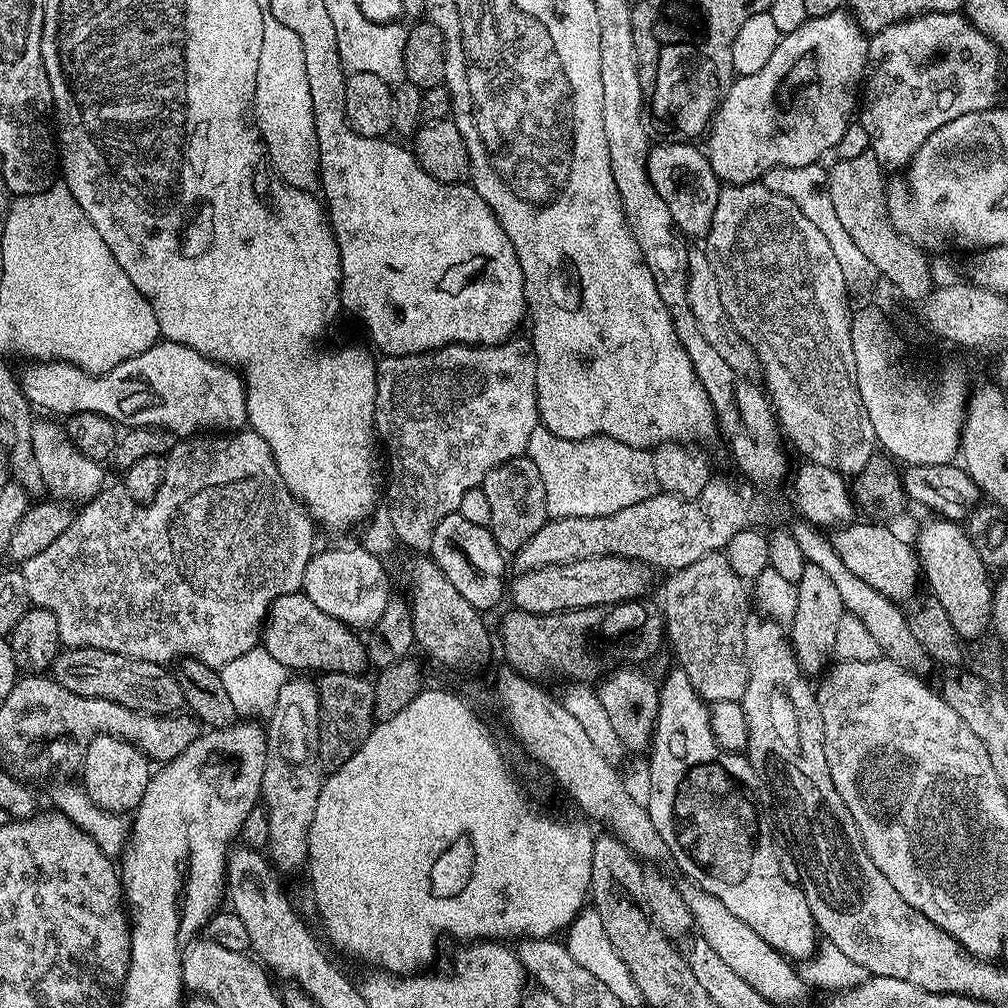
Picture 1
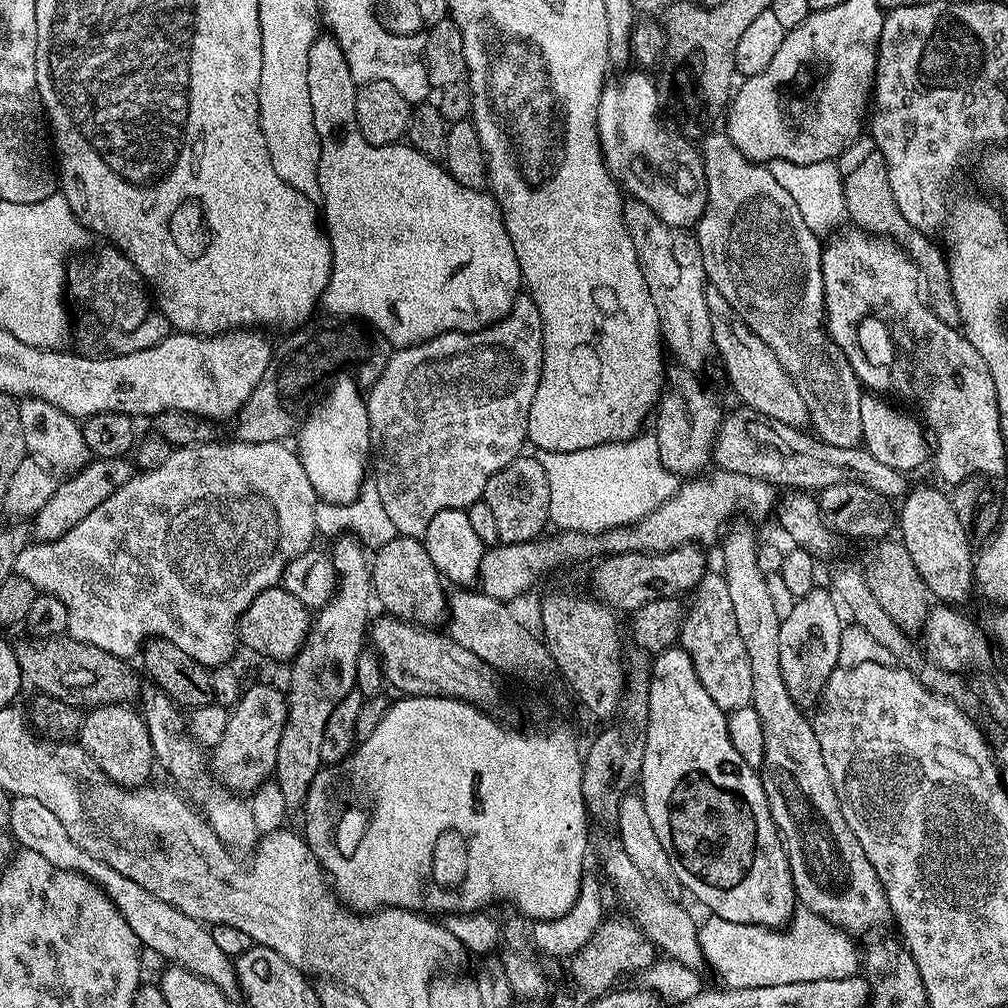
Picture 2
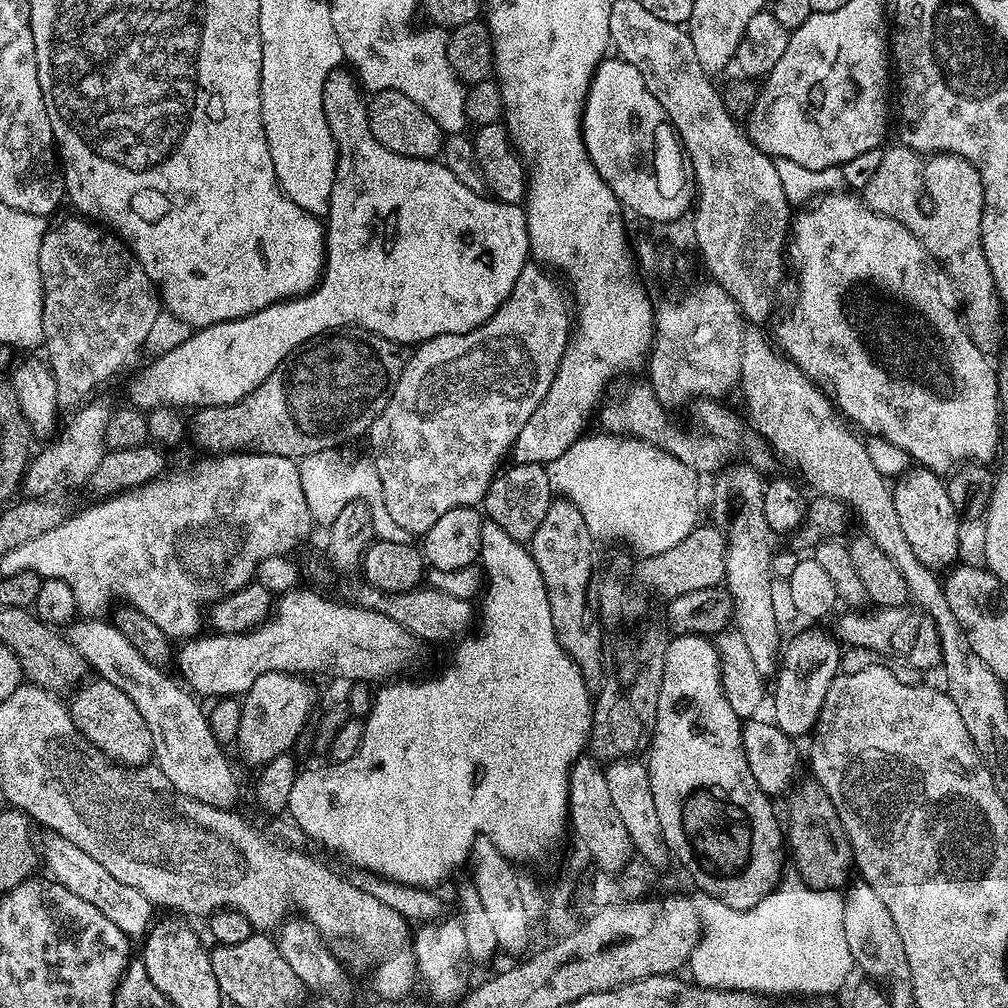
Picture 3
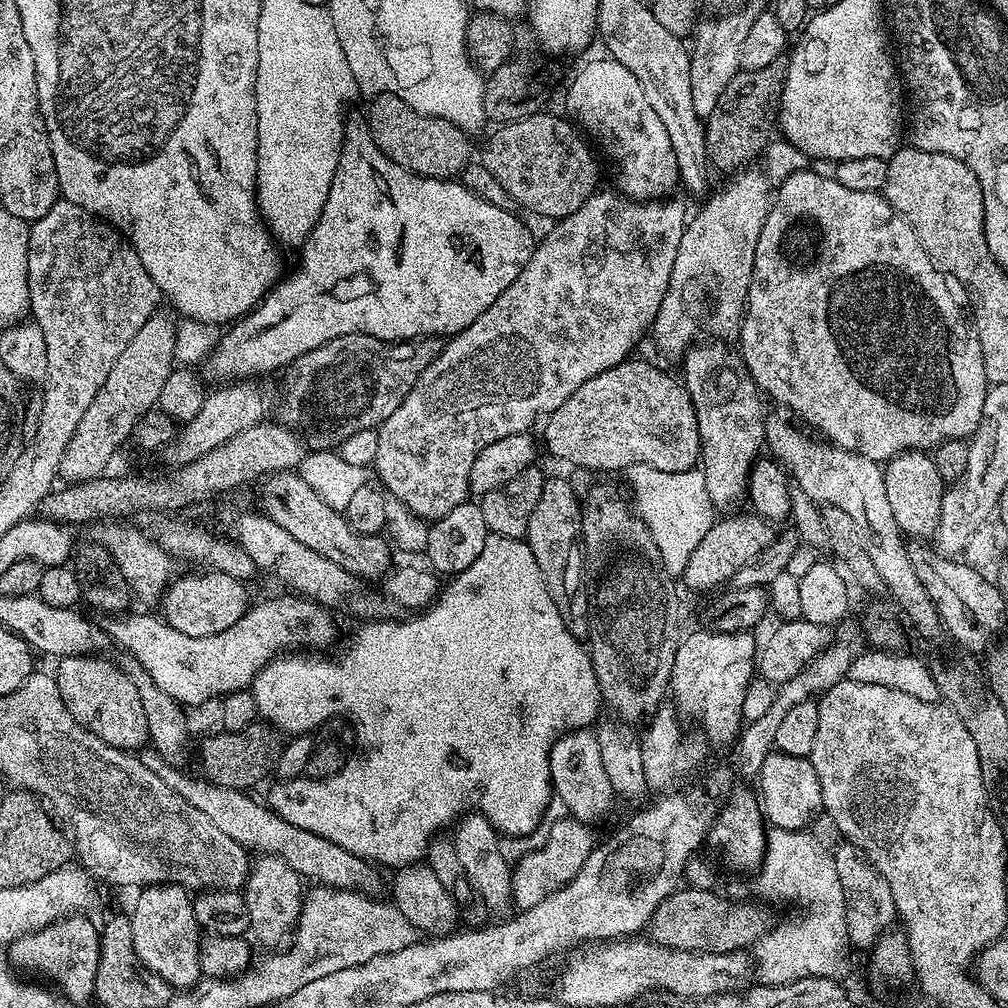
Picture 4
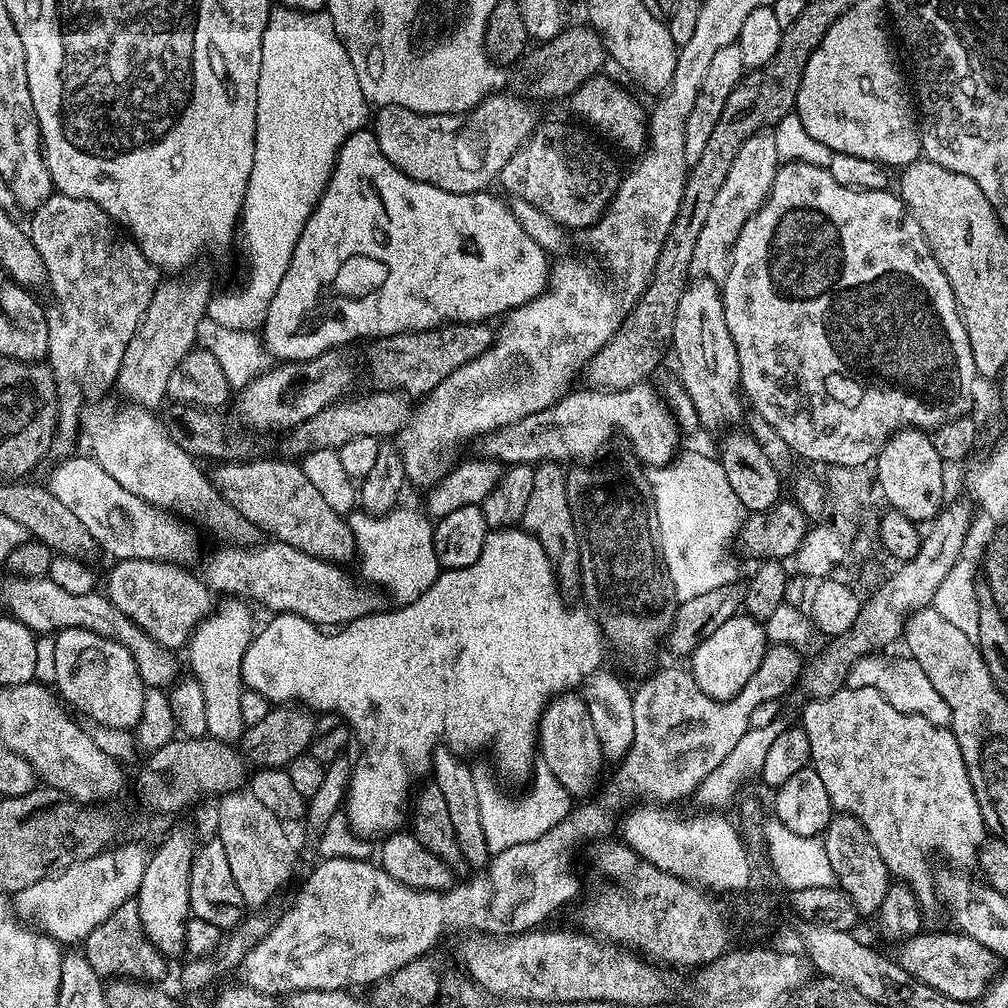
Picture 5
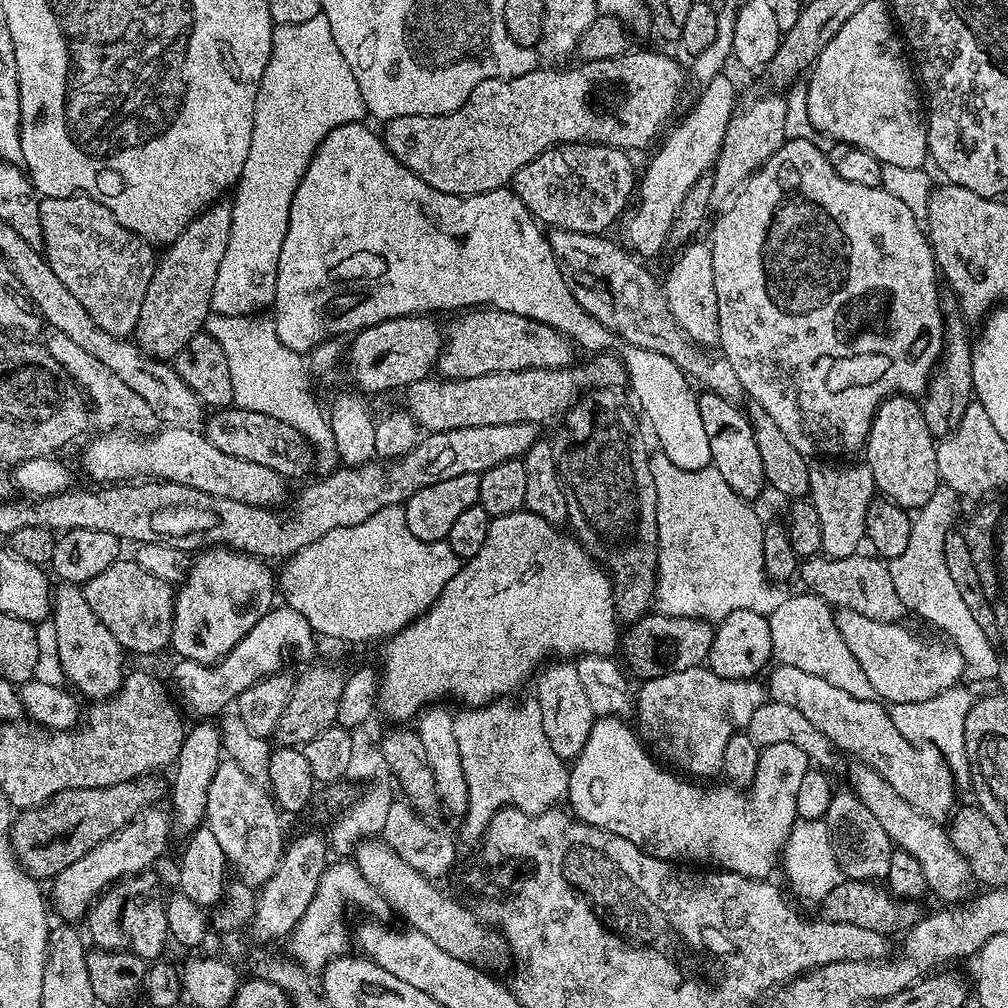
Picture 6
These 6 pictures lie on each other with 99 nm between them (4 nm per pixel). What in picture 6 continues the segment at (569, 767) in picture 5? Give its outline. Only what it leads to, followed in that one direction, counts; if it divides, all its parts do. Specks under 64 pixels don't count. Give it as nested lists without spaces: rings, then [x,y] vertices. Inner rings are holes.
[[[572,662],[545,663],[535,677],[535,684],[537,693],[534,699],[540,707],[543,729],[546,730],[551,749],[560,760],[571,762],[586,744],[586,738],[594,723],[590,701],[586,698],[582,681],[578,679],[576,665]]]

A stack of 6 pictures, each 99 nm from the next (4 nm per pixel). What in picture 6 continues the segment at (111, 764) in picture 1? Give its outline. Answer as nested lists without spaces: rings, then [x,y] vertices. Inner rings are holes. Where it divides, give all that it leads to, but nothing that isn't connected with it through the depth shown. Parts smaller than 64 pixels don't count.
[[[63,582],[55,585],[50,620],[55,624],[57,630],[58,658],[61,670],[64,671],[65,681],[81,697],[89,696],[89,701],[113,697],[124,683],[126,653],[120,647],[118,638],[114,638],[114,634],[110,634],[110,630],[106,630],[106,626],[102,626],[98,614],[94,614],[94,610],[90,610],[81,585]]]

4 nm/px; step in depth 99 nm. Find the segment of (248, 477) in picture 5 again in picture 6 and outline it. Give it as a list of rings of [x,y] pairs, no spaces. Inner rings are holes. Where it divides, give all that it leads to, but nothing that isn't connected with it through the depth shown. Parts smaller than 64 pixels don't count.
[[[164,426],[147,438],[133,438],[116,430],[101,431],[96,435],[100,436],[94,437],[80,456],[85,474],[92,480],[98,480],[94,482],[128,482],[133,478],[169,480],[182,486],[194,486],[194,490],[214,494],[218,498],[234,498],[234,502],[246,502],[246,506],[270,509],[283,505],[289,499],[289,485],[284,477],[266,466],[258,466],[258,462],[245,462],[243,458],[234,458],[234,454],[222,454],[222,450],[218,450],[218,446],[214,446],[214,442],[207,440],[203,431],[195,427]]]

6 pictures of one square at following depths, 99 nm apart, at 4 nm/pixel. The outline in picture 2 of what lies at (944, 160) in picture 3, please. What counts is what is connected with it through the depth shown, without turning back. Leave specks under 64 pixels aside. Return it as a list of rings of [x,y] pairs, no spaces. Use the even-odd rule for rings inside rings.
[[[872,152],[870,158],[866,158],[862,166],[858,166],[858,170],[845,175],[844,193],[848,211],[847,219],[855,227],[862,228],[873,236],[886,236],[893,240],[915,262],[916,271],[922,277],[927,291],[928,288],[932,291],[931,303],[935,311],[944,314],[947,308],[951,309],[953,307],[952,287],[948,281],[948,257],[945,249],[933,237],[922,234],[922,230],[914,230],[914,226],[910,226],[910,222],[902,218],[902,210],[898,210],[898,202],[894,200],[894,190],[890,188],[888,167],[880,152]]]

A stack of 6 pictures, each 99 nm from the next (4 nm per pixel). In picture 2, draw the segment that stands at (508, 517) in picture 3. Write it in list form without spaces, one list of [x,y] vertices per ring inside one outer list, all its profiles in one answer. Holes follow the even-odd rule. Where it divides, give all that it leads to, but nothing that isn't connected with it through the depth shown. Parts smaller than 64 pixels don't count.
[[[521,454],[517,456],[514,462],[507,464],[502,470],[498,470],[498,474],[494,474],[490,478],[490,482],[486,482],[486,490],[484,491],[483,500],[486,506],[490,506],[490,510],[494,513],[494,519],[498,525],[498,541],[501,544],[524,543],[527,540],[535,540],[544,531],[544,527],[549,527],[550,521],[550,482],[546,478],[546,470],[542,470],[539,459],[535,455]]]

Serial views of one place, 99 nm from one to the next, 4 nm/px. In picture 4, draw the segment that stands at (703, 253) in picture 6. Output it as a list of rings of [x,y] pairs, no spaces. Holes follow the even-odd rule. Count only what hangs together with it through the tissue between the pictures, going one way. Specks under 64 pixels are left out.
[[[724,342],[712,343],[716,344],[697,343],[684,353],[682,383],[694,402],[698,418],[700,458],[706,490],[713,505],[723,510],[727,504],[736,504],[747,497],[748,476],[765,447],[766,411],[762,393],[756,387],[739,351],[732,349],[731,352],[728,349],[731,347]]]

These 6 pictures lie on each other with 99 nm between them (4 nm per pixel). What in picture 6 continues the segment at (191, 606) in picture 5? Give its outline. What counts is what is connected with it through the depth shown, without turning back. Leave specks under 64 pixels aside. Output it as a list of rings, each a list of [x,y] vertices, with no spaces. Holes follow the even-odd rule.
[[[132,558],[114,561],[92,583],[92,604],[90,610],[98,614],[102,626],[118,638],[125,653],[137,652],[140,656],[152,656],[167,649],[172,643],[172,619],[176,605],[173,585],[150,574]]]

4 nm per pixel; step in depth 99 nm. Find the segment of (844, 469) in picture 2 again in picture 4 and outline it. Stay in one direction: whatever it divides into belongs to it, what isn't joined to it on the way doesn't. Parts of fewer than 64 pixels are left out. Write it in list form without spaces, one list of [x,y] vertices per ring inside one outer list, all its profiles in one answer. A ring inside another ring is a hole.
[[[636,359],[624,360],[618,366],[590,378],[590,382],[582,382],[582,386],[578,386],[578,390],[574,390],[574,394],[570,394],[570,398],[566,398],[566,402],[562,402],[562,406],[558,406],[558,410],[554,410],[548,415],[543,424],[544,444],[548,447],[550,455],[557,456],[558,459],[565,460],[568,464],[577,464],[580,468],[589,468],[592,472],[616,472],[619,468],[627,470],[635,464],[654,466],[654,470],[662,470],[663,472],[691,472],[701,463],[698,418],[690,394],[684,389],[683,383],[677,377],[675,380],[670,373],[663,372],[662,369],[655,368],[654,365],[647,364],[644,360]]]

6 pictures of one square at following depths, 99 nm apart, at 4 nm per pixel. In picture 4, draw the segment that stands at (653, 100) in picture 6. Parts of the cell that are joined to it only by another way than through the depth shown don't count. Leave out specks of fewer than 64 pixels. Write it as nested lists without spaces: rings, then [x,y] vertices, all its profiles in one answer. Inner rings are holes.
[[[389,92],[371,97],[369,104],[372,105],[366,111],[366,119],[372,141],[386,158],[398,162],[398,166],[419,176],[450,180],[459,177],[473,159],[469,133],[458,126],[442,118],[424,116]]]

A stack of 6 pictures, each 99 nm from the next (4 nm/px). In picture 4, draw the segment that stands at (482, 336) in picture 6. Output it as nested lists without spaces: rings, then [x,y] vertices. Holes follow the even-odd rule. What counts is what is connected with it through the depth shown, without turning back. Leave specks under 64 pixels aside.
[[[342,334],[288,365],[283,373],[283,419],[302,433],[309,449],[339,449],[346,438],[367,428],[376,430],[390,418],[441,347],[436,338],[393,342],[366,334]]]

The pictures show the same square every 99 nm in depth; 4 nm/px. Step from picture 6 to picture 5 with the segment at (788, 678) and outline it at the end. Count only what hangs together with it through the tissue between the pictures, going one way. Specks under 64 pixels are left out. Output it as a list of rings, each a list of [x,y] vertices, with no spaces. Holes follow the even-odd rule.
[[[845,686],[829,696],[823,696],[817,700],[809,699],[807,703],[808,705],[804,708],[802,727],[810,738],[810,754],[812,755],[810,767],[816,771],[818,778],[822,778],[822,786],[826,786],[826,794],[830,794],[833,809],[837,813],[853,816],[858,822],[862,822],[866,834],[870,834],[870,842],[874,842],[878,854],[882,854],[882,862],[886,862],[889,877],[895,878],[901,884],[910,885],[918,898],[921,909],[928,910],[928,908],[937,907],[938,897],[934,883],[934,869],[932,870],[932,864],[928,861],[928,851],[931,848],[937,848],[952,863],[949,865],[968,866],[964,864],[971,864],[972,866],[977,863],[977,856],[986,841],[982,810],[978,806],[974,786],[970,786],[970,774],[966,770],[962,750],[954,738],[951,727],[940,727],[934,722],[927,721],[925,717],[899,712],[877,688],[852,689]]]

